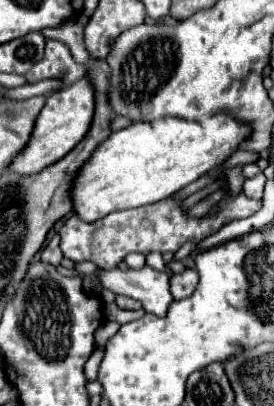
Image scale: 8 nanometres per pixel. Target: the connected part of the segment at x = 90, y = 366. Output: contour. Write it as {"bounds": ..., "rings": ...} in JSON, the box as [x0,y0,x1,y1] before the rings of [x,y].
{"bounds":[84,349,104,381],"rings":[[[96,349],[90,359],[86,361],[86,367],[84,367],[84,373],[88,377],[88,381],[94,381],[98,377],[98,369],[100,369],[100,361],[104,357],[104,349]]]}

